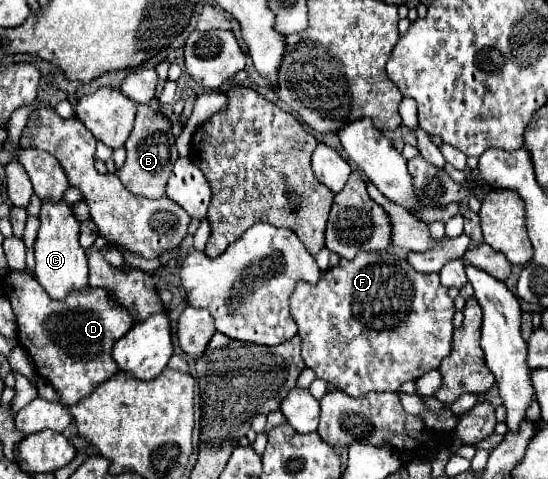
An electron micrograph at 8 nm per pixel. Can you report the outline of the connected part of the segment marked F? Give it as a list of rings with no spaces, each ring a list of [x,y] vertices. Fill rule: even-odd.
[[[361,251],[355,259],[341,259],[337,267],[321,275],[317,285],[299,281],[291,297],[291,315],[299,325],[305,367],[351,397],[361,397],[371,391],[397,393],[405,381],[419,379],[427,371],[437,369],[443,357],[451,353],[455,307],[447,289],[439,283],[439,275],[417,273],[405,259],[387,251]]]

